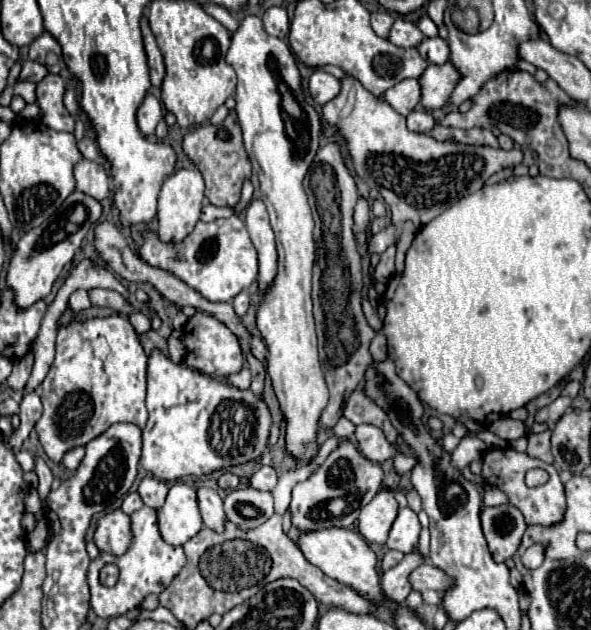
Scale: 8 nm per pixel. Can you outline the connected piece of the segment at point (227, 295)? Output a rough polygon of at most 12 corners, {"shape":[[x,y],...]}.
{"shape":[[234,214],[198,222],[182,242],[140,232],[140,258],[210,302],[258,276]]}

